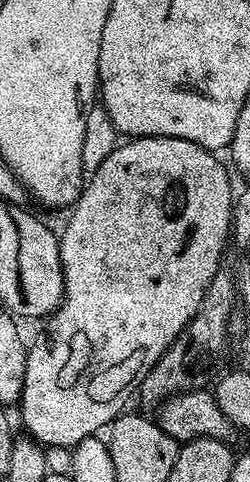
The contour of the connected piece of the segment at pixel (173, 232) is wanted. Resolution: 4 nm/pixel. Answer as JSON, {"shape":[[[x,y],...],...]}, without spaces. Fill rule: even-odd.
{"shape":[[[133,137],[125,140],[123,143],[117,144],[116,149],[110,155],[106,155],[106,163],[102,163],[102,167],[98,167],[87,178],[86,184],[81,188],[80,197],[76,204],[71,206],[68,217],[68,222],[64,225],[64,233],[59,234],[60,239],[60,262],[62,263],[62,271],[64,272],[64,297],[60,300],[60,305],[56,308],[55,313],[47,318],[46,325],[48,330],[45,331],[44,337],[40,337],[36,342],[27,346],[28,358],[26,359],[26,375],[24,376],[24,386],[20,392],[20,399],[18,402],[18,410],[20,409],[20,417],[24,420],[27,436],[31,437],[33,441],[40,442],[45,447],[53,445],[56,449],[67,450],[69,447],[76,446],[80,441],[87,437],[97,436],[105,427],[111,426],[112,422],[125,412],[126,405],[124,400],[127,399],[127,389],[137,384],[141,377],[145,377],[148,372],[154,367],[154,363],[158,363],[158,359],[164,354],[168,348],[175,343],[180,332],[190,323],[190,319],[198,311],[198,307],[202,303],[202,299],[206,295],[206,287],[210,287],[210,283],[214,279],[216,273],[221,272],[222,265],[220,260],[224,257],[224,244],[229,244],[230,234],[232,232],[232,203],[234,200],[234,188],[232,189],[232,181],[228,178],[228,173],[224,170],[224,165],[219,161],[217,154],[210,149],[203,149],[198,147],[198,143],[190,143],[186,139],[174,139],[173,137]]]}

